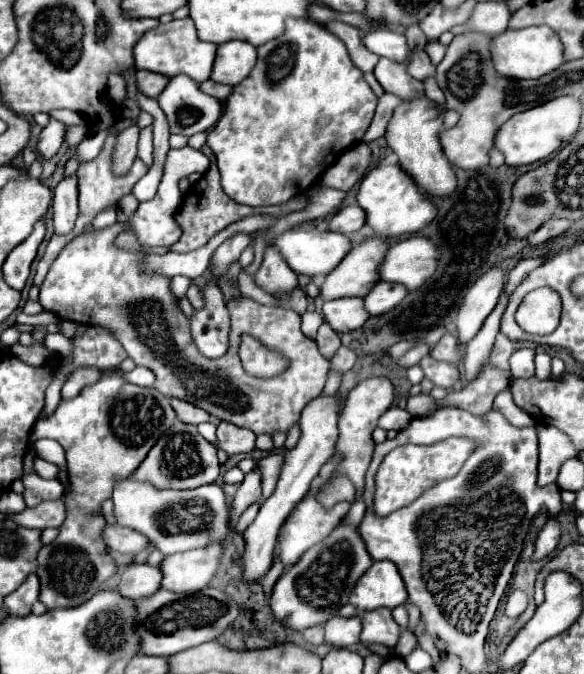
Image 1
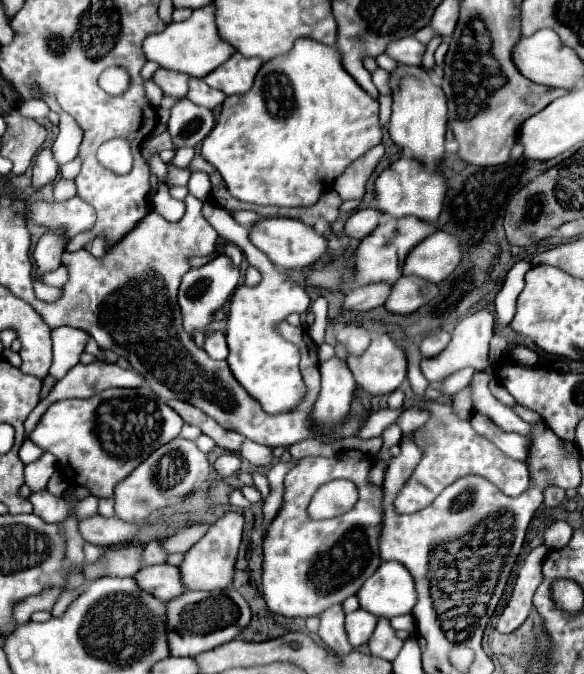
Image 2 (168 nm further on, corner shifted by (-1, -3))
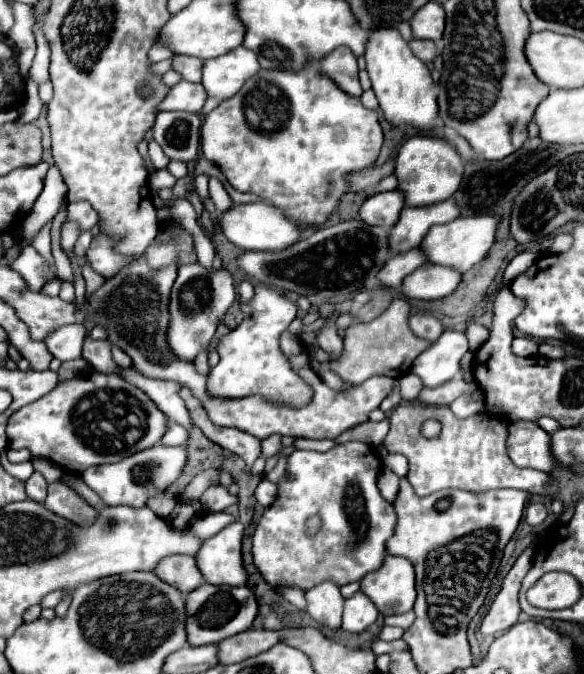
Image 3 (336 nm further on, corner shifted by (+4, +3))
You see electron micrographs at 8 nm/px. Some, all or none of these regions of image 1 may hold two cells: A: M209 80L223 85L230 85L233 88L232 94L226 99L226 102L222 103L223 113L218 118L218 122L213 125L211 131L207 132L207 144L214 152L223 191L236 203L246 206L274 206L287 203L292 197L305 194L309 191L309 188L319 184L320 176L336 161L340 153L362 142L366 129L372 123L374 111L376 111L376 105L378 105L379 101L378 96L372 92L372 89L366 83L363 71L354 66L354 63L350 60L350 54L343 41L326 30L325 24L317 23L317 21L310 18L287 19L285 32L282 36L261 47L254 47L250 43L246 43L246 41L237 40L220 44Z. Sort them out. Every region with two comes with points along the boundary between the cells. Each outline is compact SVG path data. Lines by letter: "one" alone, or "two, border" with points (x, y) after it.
A: two, border (257, 47), (254, 66), (233, 88)

